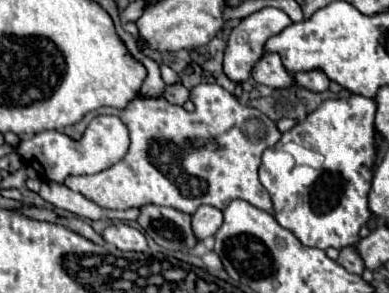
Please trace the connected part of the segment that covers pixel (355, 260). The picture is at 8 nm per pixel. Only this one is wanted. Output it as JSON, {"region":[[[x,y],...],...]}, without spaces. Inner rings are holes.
{"region":[[[345,247],[339,251],[339,259],[337,259],[349,273],[355,273],[355,275],[361,275],[365,265],[363,265],[363,259],[361,255],[357,253],[355,247]]]}

